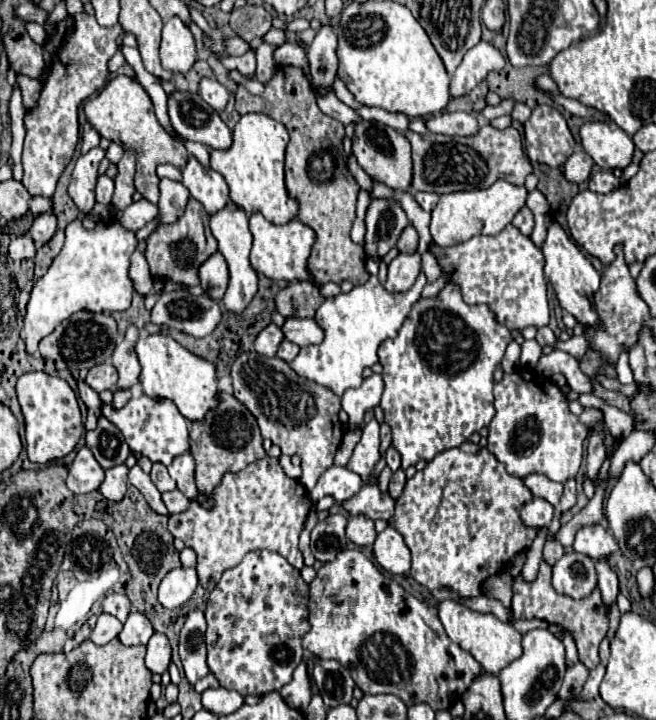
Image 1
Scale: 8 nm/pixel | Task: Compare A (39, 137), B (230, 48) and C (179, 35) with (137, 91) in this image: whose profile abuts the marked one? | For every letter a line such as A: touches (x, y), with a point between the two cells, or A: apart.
A: touches (98, 92)
B: apart
C: apart

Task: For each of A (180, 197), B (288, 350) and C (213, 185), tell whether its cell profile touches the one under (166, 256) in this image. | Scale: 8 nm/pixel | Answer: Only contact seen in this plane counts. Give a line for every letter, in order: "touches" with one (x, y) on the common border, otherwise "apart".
A: touches (172, 222)
B: apart
C: touches (202, 205)

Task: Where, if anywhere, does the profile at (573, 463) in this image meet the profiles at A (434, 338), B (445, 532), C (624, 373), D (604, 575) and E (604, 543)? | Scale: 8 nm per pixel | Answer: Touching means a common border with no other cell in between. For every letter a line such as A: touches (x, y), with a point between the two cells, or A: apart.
A: touches (493, 404)
B: touches (503, 464)
C: apart
D: apart
E: apart

